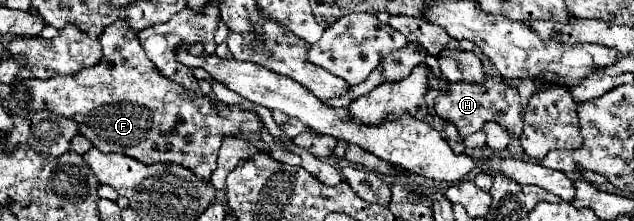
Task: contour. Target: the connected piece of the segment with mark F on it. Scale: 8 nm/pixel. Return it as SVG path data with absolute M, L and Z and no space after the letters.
M116 20L108 30L104 28L100 44L104 56L96 66L88 66L72 76L20 80L30 96L26 110L50 110L72 118L78 122L78 132L102 152L126 154L144 164L180 164L200 180L208 180L216 170L222 136L236 132L234 116L238 116L240 134L260 132L262 122L254 112L226 104L214 104L212 110L206 96L190 96L184 86L162 76L126 20Z

